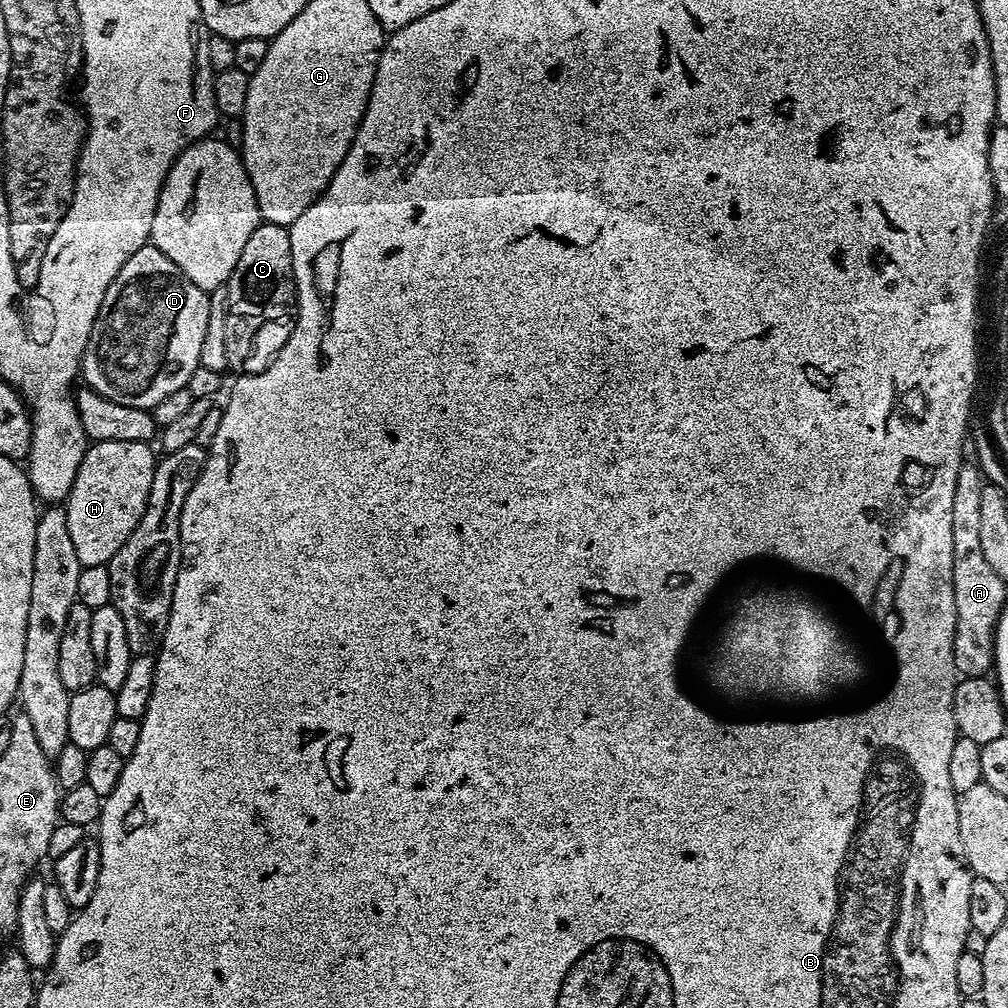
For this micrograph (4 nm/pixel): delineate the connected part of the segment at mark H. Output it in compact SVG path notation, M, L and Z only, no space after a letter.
M102 442L89 443L88 452L78 466L74 486L63 505L66 526L70 526L70 539L78 553L81 568L108 564L122 542L134 534L150 494L150 482L154 482L157 453L152 453L153 445L142 442Z

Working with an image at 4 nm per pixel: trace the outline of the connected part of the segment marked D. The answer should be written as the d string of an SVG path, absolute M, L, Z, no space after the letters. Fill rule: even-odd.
M150 242L144 244L129 258L126 266L118 270L114 282L110 282L106 290L106 298L102 298L98 318L84 351L83 383L102 394L102 398L110 398L110 402L131 408L154 409L162 398L174 394L174 390L187 388L190 374L200 367L206 326L210 326L209 293L194 286L194 282L190 282L190 278L162 254L162 250Z

